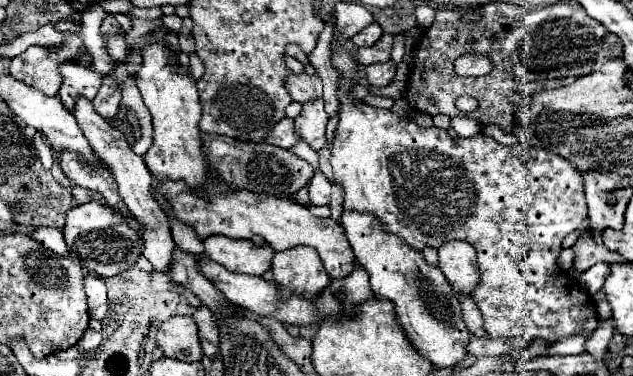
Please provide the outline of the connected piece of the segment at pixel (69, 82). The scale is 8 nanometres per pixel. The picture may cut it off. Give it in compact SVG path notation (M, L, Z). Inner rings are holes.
M66 63L64 67L60 67L60 73L64 77L64 83L60 87L60 99L68 111L74 111L78 97L86 97L90 101L96 97L102 75L76 63Z

